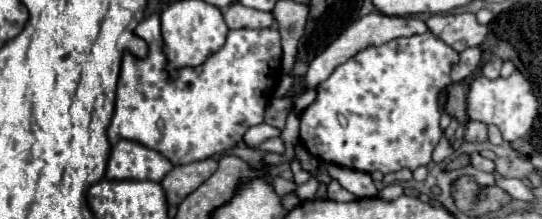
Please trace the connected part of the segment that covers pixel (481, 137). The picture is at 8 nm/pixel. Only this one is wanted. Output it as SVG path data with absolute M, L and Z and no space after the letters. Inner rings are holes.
M468 122L464 126L464 140L468 142L486 142L488 140L488 126L482 122Z

